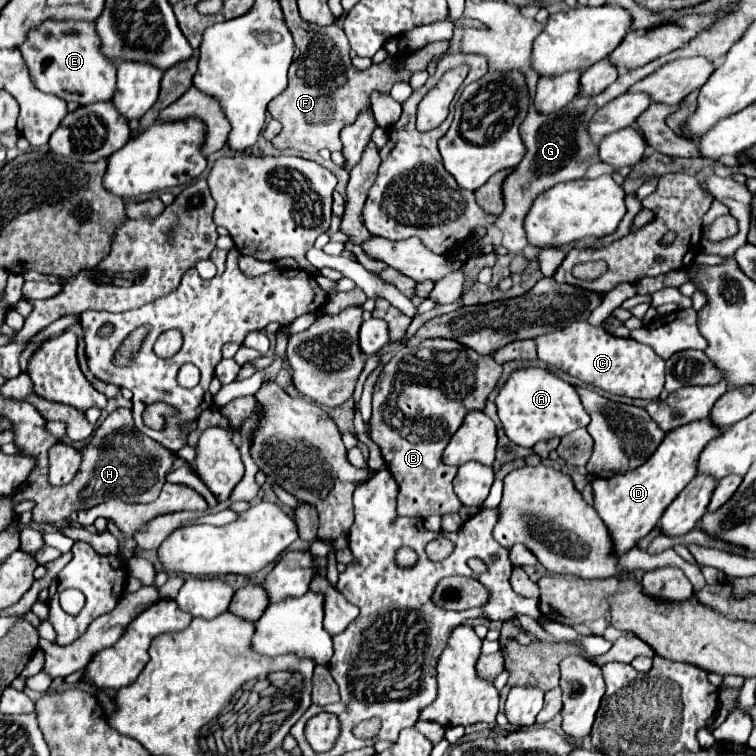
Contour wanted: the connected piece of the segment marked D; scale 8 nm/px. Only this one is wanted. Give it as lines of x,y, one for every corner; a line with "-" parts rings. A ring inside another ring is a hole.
711,418
689,422
667,432
655,454
643,466
627,474
619,474
613,478
597,478
593,482
595,510
609,528
617,554
623,554
633,548
639,538
647,536
657,526
665,508
695,478
701,450
709,444
709,440
715,440
719,434
721,428
715,426

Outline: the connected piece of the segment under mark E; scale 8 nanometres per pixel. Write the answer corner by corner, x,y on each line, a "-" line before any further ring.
45,20
41,26
29,30
19,50
33,84
41,92
55,94
65,102
77,102
83,106
113,98
117,64
113,58
105,58
105,54
101,54
101,38
93,22

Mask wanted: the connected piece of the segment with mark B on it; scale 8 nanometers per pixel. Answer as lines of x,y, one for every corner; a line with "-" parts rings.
447,338
405,344
383,366
373,388
369,436
379,446
389,472
399,484
397,514
427,518
431,514
459,512
461,502
451,486
457,468
445,466
441,454
451,434
463,424
465,414
485,408
485,400
499,382
501,372
503,368
491,356
477,354

